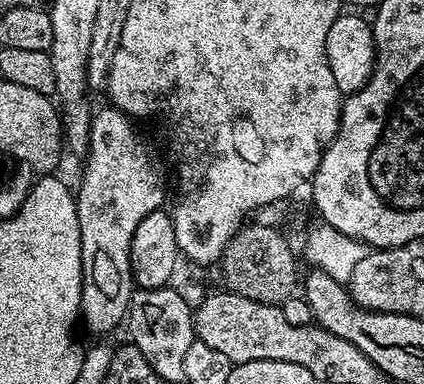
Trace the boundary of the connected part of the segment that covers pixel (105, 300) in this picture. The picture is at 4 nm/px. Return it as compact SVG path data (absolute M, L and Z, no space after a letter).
M105 105L93 116L89 130L89 150L83 156L85 172L81 184L75 187L79 237L81 238L81 318L80 322L93 335L105 335L126 322L129 303L133 300L135 284L131 273L131 237L139 229L139 221L147 213L155 213L166 206L165 171L159 160L153 156L145 139L136 131L134 120L112 105Z

